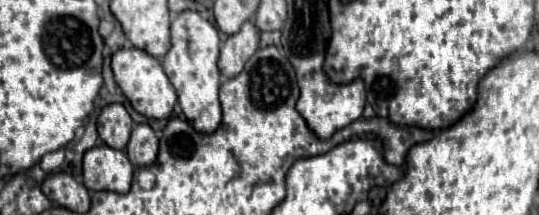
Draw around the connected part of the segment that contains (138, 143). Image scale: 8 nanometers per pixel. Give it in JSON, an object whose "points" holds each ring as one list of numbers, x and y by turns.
{"points":[[140,123,132,129,126,155,134,167,148,167,156,161,158,155,158,139,148,123]]}

